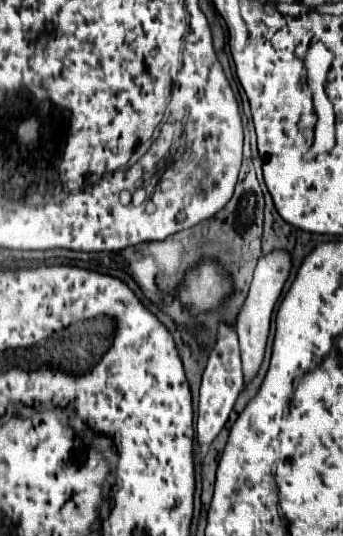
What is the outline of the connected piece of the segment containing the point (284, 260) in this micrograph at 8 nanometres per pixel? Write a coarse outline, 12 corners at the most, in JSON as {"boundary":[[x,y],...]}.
{"boundary":[[291,254],[259,258],[237,318],[245,386],[257,376]]}

